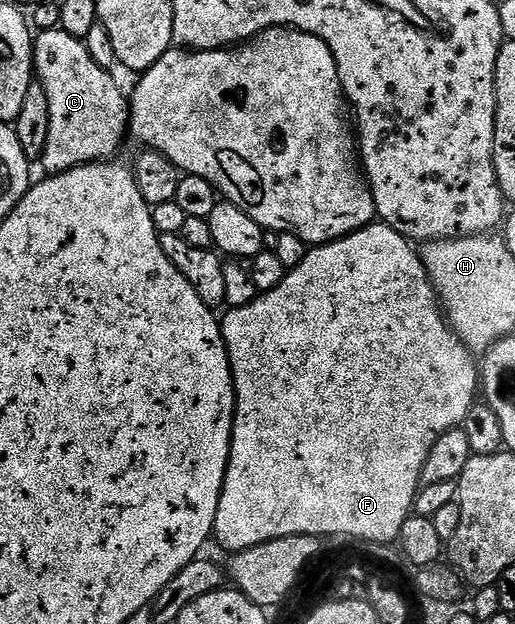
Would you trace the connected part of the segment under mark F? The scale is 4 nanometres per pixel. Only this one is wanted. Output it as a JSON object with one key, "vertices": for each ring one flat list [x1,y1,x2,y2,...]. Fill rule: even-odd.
{"vertices":[[376,220,376,221,374,221,374,222,372,222,372,223,371,223,371,225,369,225,369,226,366,226,366,227,365,227,365,228,361,228,361,229,360,229,360,230,355,230,355,231,353,231,353,232,352,232,352,233,351,233,351,234,346,234,346,236,344,236,344,238,338,238,338,239,337,239,337,240,336,240,336,242,327,242,327,243,325,243,325,244,324,244,324,246,316,246,316,247,314,247,314,248,311,248,311,249,308,249,308,252,307,252,307,255,306,255,306,256,305,256,305,258,304,258,304,259,303,259,303,260,301,260,301,262,300,262,300,263,299,263,299,264,297,264,297,265,296,265,296,266,295,266,295,267,293,267,293,268,291,268,291,269,288,269,288,271,287,271,287,275,286,275,286,276,285,276,285,280,281,280,281,284,277,284,277,288,273,288,273,289,272,289,272,290,265,290,265,291,262,291,262,293,260,293,260,294,259,294,259,295,258,295,258,296,256,296,256,297,255,297,255,298,254,298,254,300,252,300,252,301,251,301,251,302,250,302,250,303,249,303,249,304,245,304,245,305,244,305,244,306,232,306,232,307,230,307,230,309,228,309,228,310,227,310,227,311,226,311,226,312,227,312,227,313,228,313,228,314,227,314,227,315,225,315,225,316,224,316,224,315,222,315,222,318,221,318,221,325,222,325,222,328,223,328,223,339,224,339,224,340,225,340,225,348,226,348,226,349,227,349,227,355,228,355,228,356,229,356,229,364,230,364,230,365,231,365,231,375,232,375,232,376,233,376,233,384,234,384,234,385,235,385,235,423,234,423,234,424,233,424,233,436,232,436,232,437,231,437,231,459,230,459,230,460,229,460,229,464,228,464,228,465,227,465,227,475,226,475,226,476,225,476,225,484,224,484,224,485,223,485,223,495,222,495,222,496,221,496,221,500,220,500,220,501,219,501,219,511,218,511,218,512,217,512,217,516,216,516,216,517,215,517,215,529,214,529,214,531,213,531,213,538,214,538,214,541,216,541,216,540,217,540,217,541,219,541,219,542,220,542,220,544,221,544,221,545,223,545,223,546,224,546,224,548,225,548,225,549,227,549,227,550,231,550,231,551,230,551,230,552,242,552,242,551,245,551,245,550,248,550,248,549,249,549,249,548,253,548,253,547,254,547,254,546,256,546,256,545,257,545,257,544,265,544,265,543,266,543,266,542,268,542,268,541,269,541,269,540,277,540,277,539,278,539,278,538,284,538,284,537,285,537,285,536,293,536,293,535,294,535,294,534,313,534,313,535,316,535,316,536,330,536,330,535,329,535,329,534,348,534,348,536,349,536,349,537,351,537,351,540,357,540,357,539,353,539,353,538,364,538,364,540,365,540,365,541,364,541,364,543,367,543,367,544,370,544,370,543,394,543,394,542,395,542,395,541,396,541,396,539,398,539,398,537,399,537,399,533,400,533,400,532,401,532,401,528,402,528,402,527,403,527,403,525,404,525,404,524,405,524,405,520,406,520,406,519,407,519,407,518,409,518,409,517,412,517,412,514,413,514,413,507,414,507,414,504,415,504,415,498,416,498,416,496,417,496,417,495,419,495,419,487,420,487,420,485,421,485,421,483,422,483,422,481,423,481,423,469,424,469,424,468,425,468,425,464,426,464,426,463,427,463,427,461,428,461,428,460,429,460,429,454,430,454,430,452,431,452,431,450,432,450,432,448,434,448,434,446,435,446,435,445,436,445,436,444,437,444,437,440,438,440,438,439,439,439,439,438,440,438,440,436,442,436,442,434,444,434,444,433,445,433,445,432,449,432,449,431,450,431,450,430,453,430,453,429,456,429,456,428,459,428,459,427,462,427,462,424,463,424,463,421,464,421,464,420,465,420,465,416,466,416,466,415,467,415,467,414,468,414,468,413,469,413,469,412,470,412,470,411,471,411,471,409,473,409,473,407,475,407,475,406,476,406,476,405,477,405,477,398,475,398,475,393,476,393,476,394,477,394,477,395,478,395,478,394,479,394,479,393,480,393,480,390,481,390,481,370,480,370,480,367,479,367,479,366,478,366,478,365,477,365,477,358,476,358,476,355,475,355,475,354,474,354,474,353,473,353,473,351,472,351,472,350,470,350,470,348,468,348,468,346,467,346,467,345,465,345,465,344,464,344,464,343,463,343,463,342,462,342,462,341,461,341,461,340,460,340,460,339,459,339,459,335,458,335,458,334,456,334,456,333,455,333,455,331,454,331,454,330,452,330,452,329,451,329,451,324,450,324,450,322,448,322,448,321,447,321,447,316,446,316,446,314,444,314,444,313,443,313,443,307,442,307,442,305,441,305,441,303,440,303,440,301,439,301,439,295,438,295,438,294,436,294,436,293,435,293,435,285,434,285,434,283,432,283,432,282,431,282,431,277,429,277,429,275,428,275,428,274,427,274,427,269,426,269,426,268,425,268,425,264,424,264,424,263,423,263,423,259,422,259,422,257,421,257,421,254,420,254,420,251,419,251,419,250,418,250,418,249,416,249,416,247,415,247,415,246,414,246,414,245,413,245,413,243,412,243,412,241,411,241,411,239,409,239,409,238,406,238,406,236,404,236,404,234,402,234,402,233,401,233,401,232,397,232,397,231,396,231,396,230,395,230,395,229,393,229,393,228,392,228,392,226,389,226,389,225,387,225,387,223,386,223,386,222,384,222,384,221,382,221,382,220]]}

